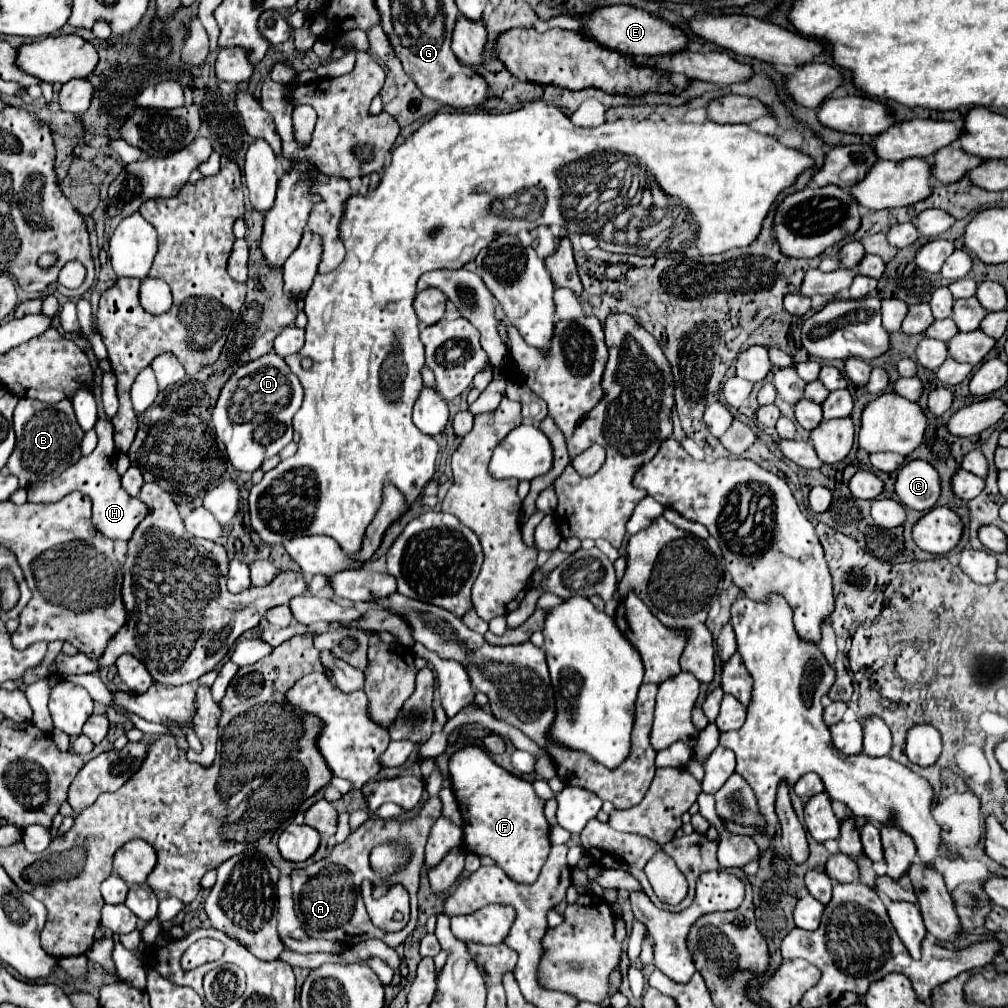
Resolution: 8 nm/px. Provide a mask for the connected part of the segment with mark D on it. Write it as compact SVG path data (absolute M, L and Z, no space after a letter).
M269 352L257 360L239 366L223 384L213 408L215 436L225 444L225 452L235 470L255 472L263 458L275 456L293 438L291 418L301 406L303 388L287 362Z

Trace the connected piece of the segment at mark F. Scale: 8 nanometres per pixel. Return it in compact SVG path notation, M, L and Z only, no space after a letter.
M467 744L451 754L449 774L463 818L463 846L479 856L491 856L511 880L537 880L551 844L547 838L549 822L543 814L545 800L535 794L533 784L497 766L477 744Z

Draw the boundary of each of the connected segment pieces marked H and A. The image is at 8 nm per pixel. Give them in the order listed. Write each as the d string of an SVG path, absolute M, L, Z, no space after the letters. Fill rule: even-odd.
M99 420L95 424L99 442L97 448L87 454L81 456L79 462L71 468L67 468L59 478L55 480L38 481L31 484L27 488L29 494L29 502L37 502L37 504L49 504L49 502L57 502L63 496L67 496L69 492L83 492L87 494L87 498L91 500L91 510L93 510L93 526L105 534L107 538L119 538L119 540L129 540L131 532L135 530L135 526L143 520L143 516L147 516L147 506L141 504L139 498L131 498L123 488L121 488L121 478L115 470L117 466L117 450L113 444L113 426L109 424L109 420Z
M431 796L425 800L421 812L413 820L407 820L407 822L367 820L345 842L337 844L335 852L327 854L325 860L315 862L301 870L293 870L291 872L291 888L293 888L295 914L301 920L301 924L305 924L307 936L309 938L321 936L325 940L335 940L341 944L343 942L349 944L351 940L357 940L359 936L361 936L361 942L365 942L369 938L379 938L389 948L397 948L399 944L403 944L405 938L413 932L413 928L417 924L417 886L419 886L417 862L423 862L427 834L429 834L429 828L435 824L435 820L441 816L441 806L443 804L441 804L439 796ZM389 836L395 836L395 842L403 842L411 848L409 864L403 870L399 870L399 884L403 884L411 896L411 922L401 932L395 932L395 934L387 934L369 922L369 916L367 916L367 910L365 910L363 898L361 898L361 882L365 878L379 878L379 874L369 866L369 854L375 846L389 842ZM347 918L349 918L349 924L345 924Z

